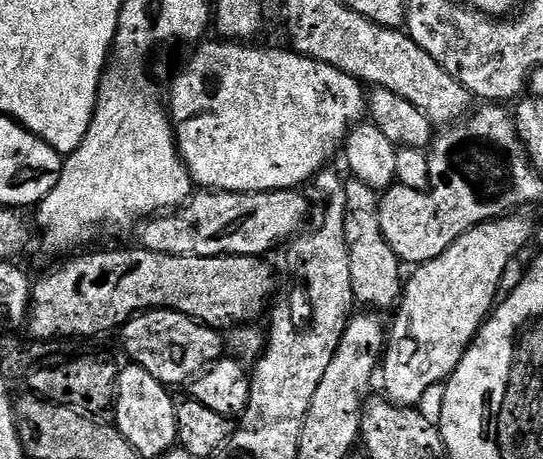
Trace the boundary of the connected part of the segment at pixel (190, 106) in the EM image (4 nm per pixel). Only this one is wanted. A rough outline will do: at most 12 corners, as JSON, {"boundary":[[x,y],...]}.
{"boundary":[[202,42],[170,84],[190,178],[309,185],[368,116],[362,81]]}

